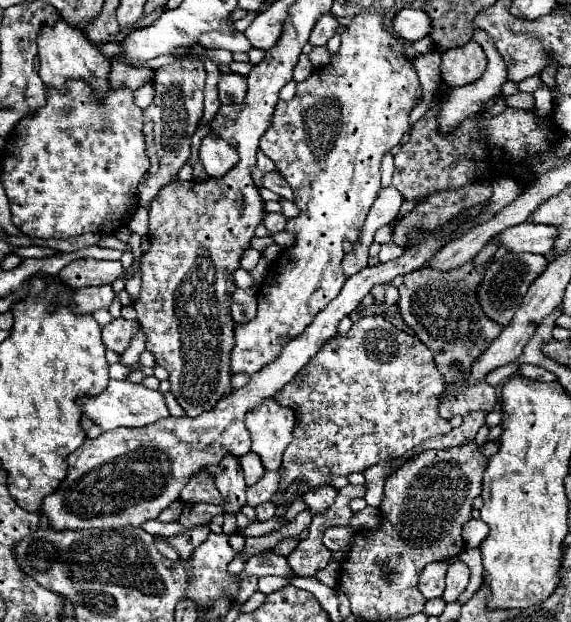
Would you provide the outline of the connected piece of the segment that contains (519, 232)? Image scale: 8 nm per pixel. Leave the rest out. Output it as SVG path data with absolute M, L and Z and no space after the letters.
M523 223L523 225L515 225L511 229L501 231L493 239L497 239L499 247L505 247L507 251L513 251L513 253L547 255L555 241L555 229L551 229L549 225Z

